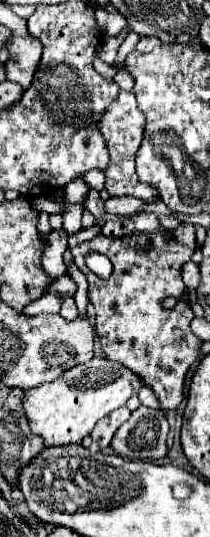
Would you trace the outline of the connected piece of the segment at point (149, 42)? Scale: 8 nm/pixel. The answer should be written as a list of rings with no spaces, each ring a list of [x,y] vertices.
[[[140,37],[140,41],[138,41],[138,45],[136,45],[136,51],[140,51],[140,53],[150,53],[154,47],[158,47],[158,45],[164,45],[160,39],[156,39],[156,37]]]

